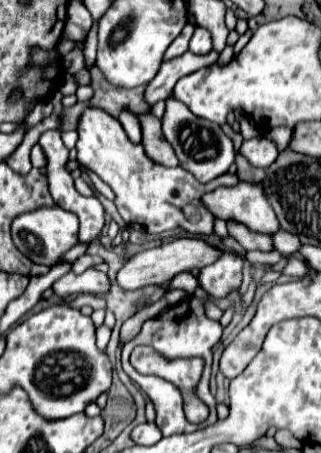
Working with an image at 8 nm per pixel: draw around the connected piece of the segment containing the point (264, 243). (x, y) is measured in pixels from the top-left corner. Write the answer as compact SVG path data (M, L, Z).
M228 223L228 231L230 235L244 247L244 249L260 249L260 251L276 251L272 237L266 235L250 235L250 231L244 231L244 227L240 227L238 223Z

